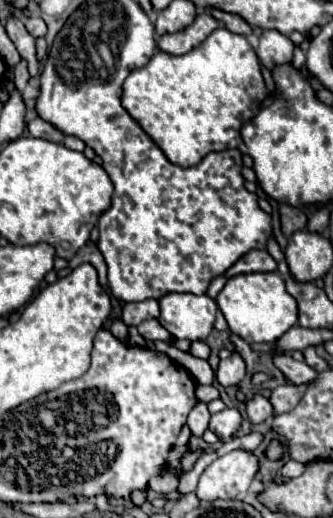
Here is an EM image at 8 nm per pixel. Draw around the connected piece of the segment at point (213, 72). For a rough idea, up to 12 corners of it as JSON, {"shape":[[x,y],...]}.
{"shape":[[248,41],[156,51],[122,107],[180,167],[242,145],[268,97]]}

